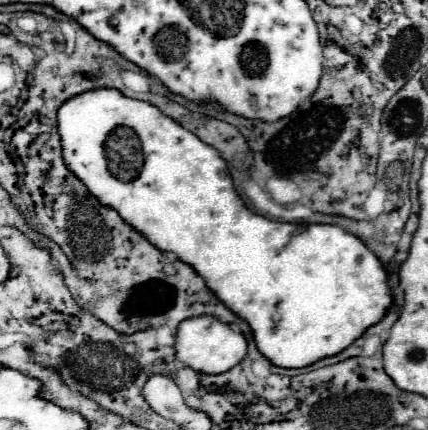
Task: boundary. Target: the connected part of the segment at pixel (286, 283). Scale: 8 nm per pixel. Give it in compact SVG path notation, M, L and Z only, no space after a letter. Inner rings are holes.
M91 89L87 93L79 93L71 99L67 99L61 107L59 107L59 115L57 115L57 123L59 123L59 135L61 135L61 145L63 145L63 157L67 167L85 183L85 187L103 203L113 207L131 227L135 227L137 231L141 231L157 249L161 251L171 251L177 255L177 259L181 259L183 263L191 265L207 283L207 287L231 309L235 311L241 319L245 319L255 335L255 343L257 349L275 365L279 367L307 367L323 357L331 357L337 355L339 351L343 351L345 347L349 347L355 339L359 339L367 327L379 323L383 319L383 315L387 313L387 309L393 303L393 293L389 289L387 283L387 271L383 267L383 263L379 261L379 257L355 235L347 233L345 229L341 229L339 225L323 225L323 223L311 223L311 225L303 225L303 223L281 223L281 221L271 221L267 217L261 217L257 213L253 213L245 201L239 197L239 193L233 187L233 177L227 169L227 163L223 161L223 157L219 157L219 151L207 143L203 143L199 137L195 137L195 133L191 133L189 129L183 129L175 119L167 117L165 113L159 111L159 107L147 103L147 101L139 101L139 99L131 99L123 93L119 93L119 89Z

